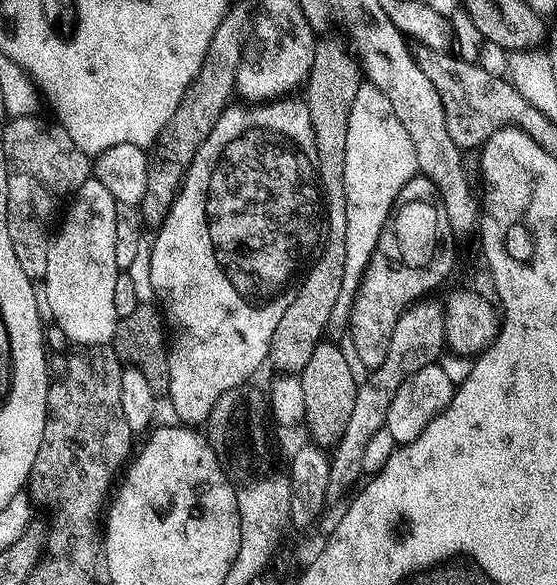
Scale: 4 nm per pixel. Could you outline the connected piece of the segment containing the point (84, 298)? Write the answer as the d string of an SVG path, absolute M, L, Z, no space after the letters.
M91 176L72 195L64 217L51 237L44 279L45 309L48 314L50 309L53 325L60 327L71 343L78 342L74 344L84 347L112 342L119 320L115 307L119 273L116 268L116 202L112 192Z

